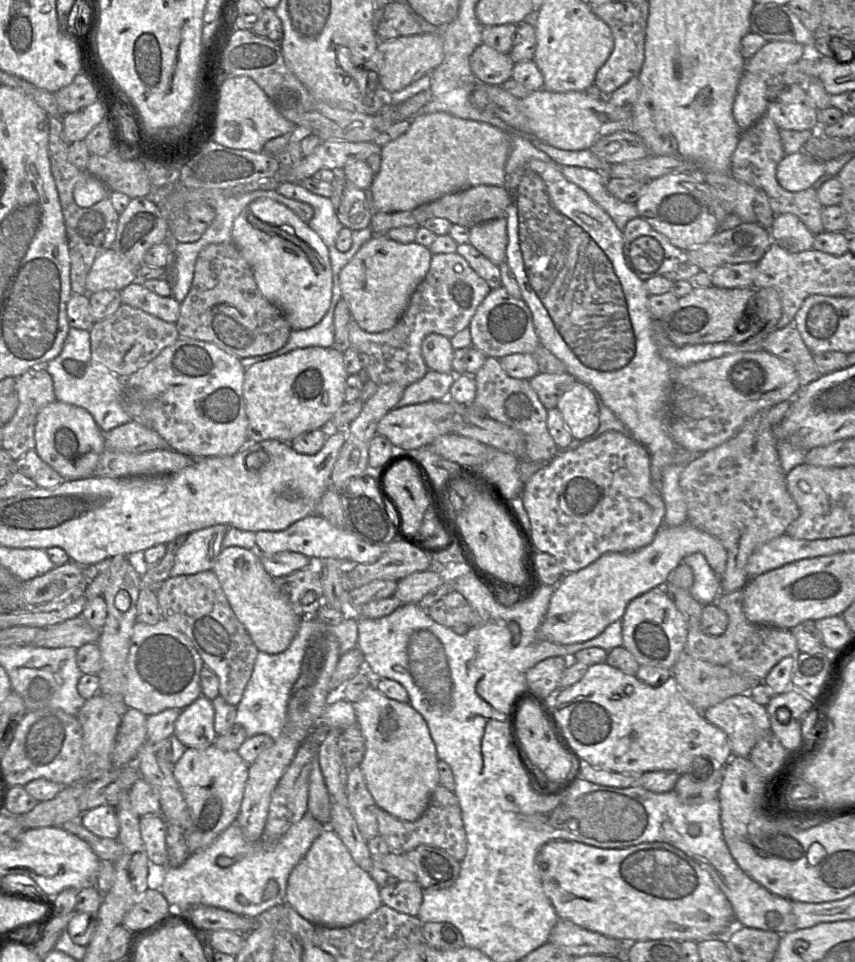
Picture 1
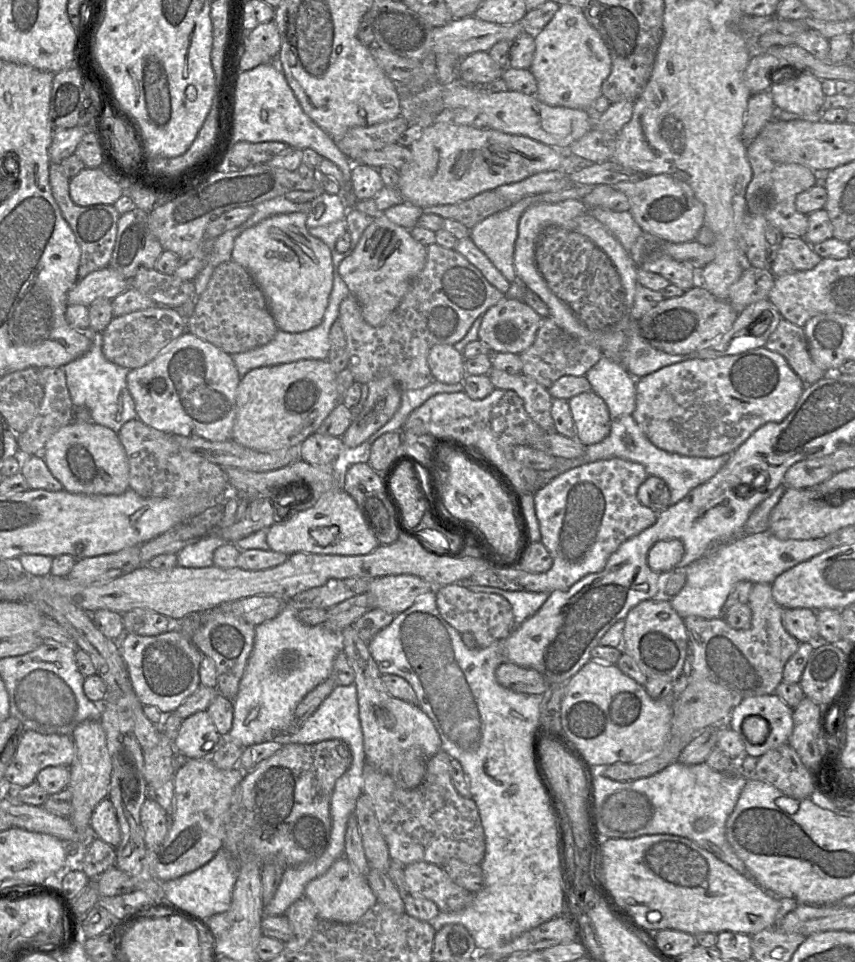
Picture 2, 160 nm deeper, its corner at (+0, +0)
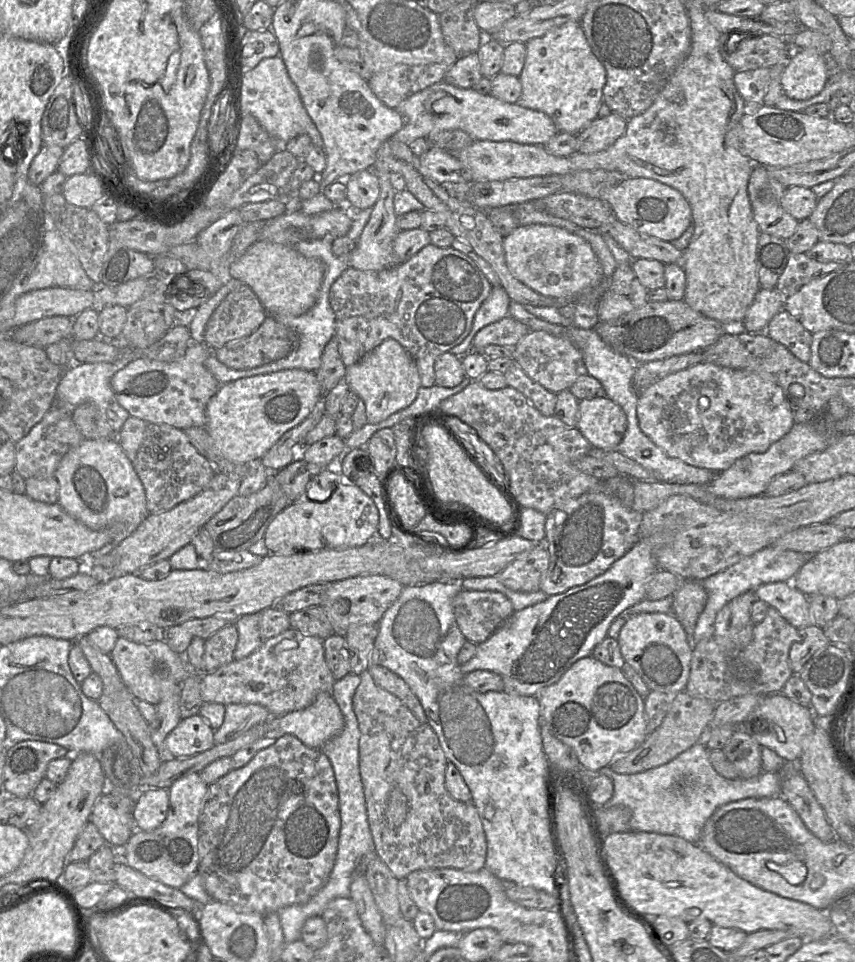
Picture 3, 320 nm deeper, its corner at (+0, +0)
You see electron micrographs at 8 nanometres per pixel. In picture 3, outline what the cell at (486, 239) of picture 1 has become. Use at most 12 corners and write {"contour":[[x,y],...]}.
{"contour":[[627,177],[600,198],[620,222],[664,241],[693,223],[678,190]]}

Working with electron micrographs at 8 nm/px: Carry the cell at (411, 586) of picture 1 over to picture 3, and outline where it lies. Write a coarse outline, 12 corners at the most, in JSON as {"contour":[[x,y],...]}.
{"contour":[[383,575],[328,584],[335,634],[378,624],[404,586]]}

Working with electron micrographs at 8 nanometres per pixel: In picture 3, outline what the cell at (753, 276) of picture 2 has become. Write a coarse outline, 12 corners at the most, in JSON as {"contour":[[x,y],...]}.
{"contour":[[761,288],[741,322],[746,332],[766,333],[784,310],[784,296]]}

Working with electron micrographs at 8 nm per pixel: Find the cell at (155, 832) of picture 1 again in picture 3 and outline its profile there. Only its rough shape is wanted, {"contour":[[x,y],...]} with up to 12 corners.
{"contour":[[166,788],[135,795],[137,830],[149,832],[165,821],[169,808]]}

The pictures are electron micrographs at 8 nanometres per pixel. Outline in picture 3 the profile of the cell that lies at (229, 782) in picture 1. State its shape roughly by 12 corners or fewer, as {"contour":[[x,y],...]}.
{"contour":[[191,773],[168,788],[165,821],[119,853],[130,867],[182,887],[199,867],[208,785]]}

